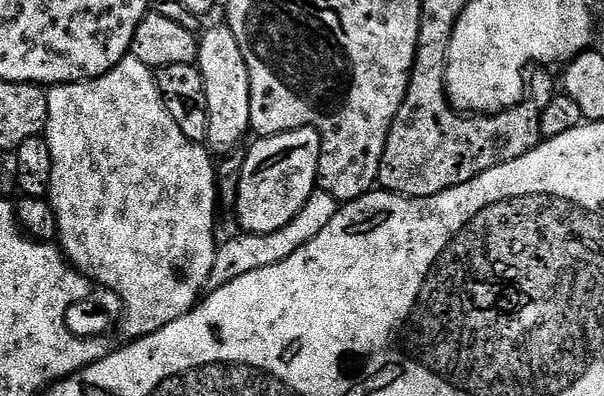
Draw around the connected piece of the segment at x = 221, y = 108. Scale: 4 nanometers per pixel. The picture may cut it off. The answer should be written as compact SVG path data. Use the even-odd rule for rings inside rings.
M226 24L212 26L199 35L200 56L198 65L206 88L208 109L207 149L216 156L228 156L232 149L250 134L250 76L242 50Z

